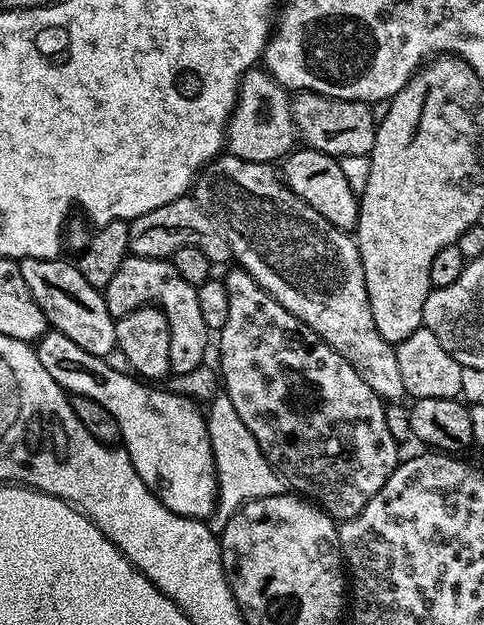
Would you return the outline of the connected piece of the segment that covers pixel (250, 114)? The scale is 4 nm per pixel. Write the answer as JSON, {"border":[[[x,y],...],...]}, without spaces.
{"border":[[[246,70],[239,81],[239,95],[231,118],[227,121],[226,153],[241,160],[275,164],[286,158],[296,146],[291,94],[266,70]]]}

